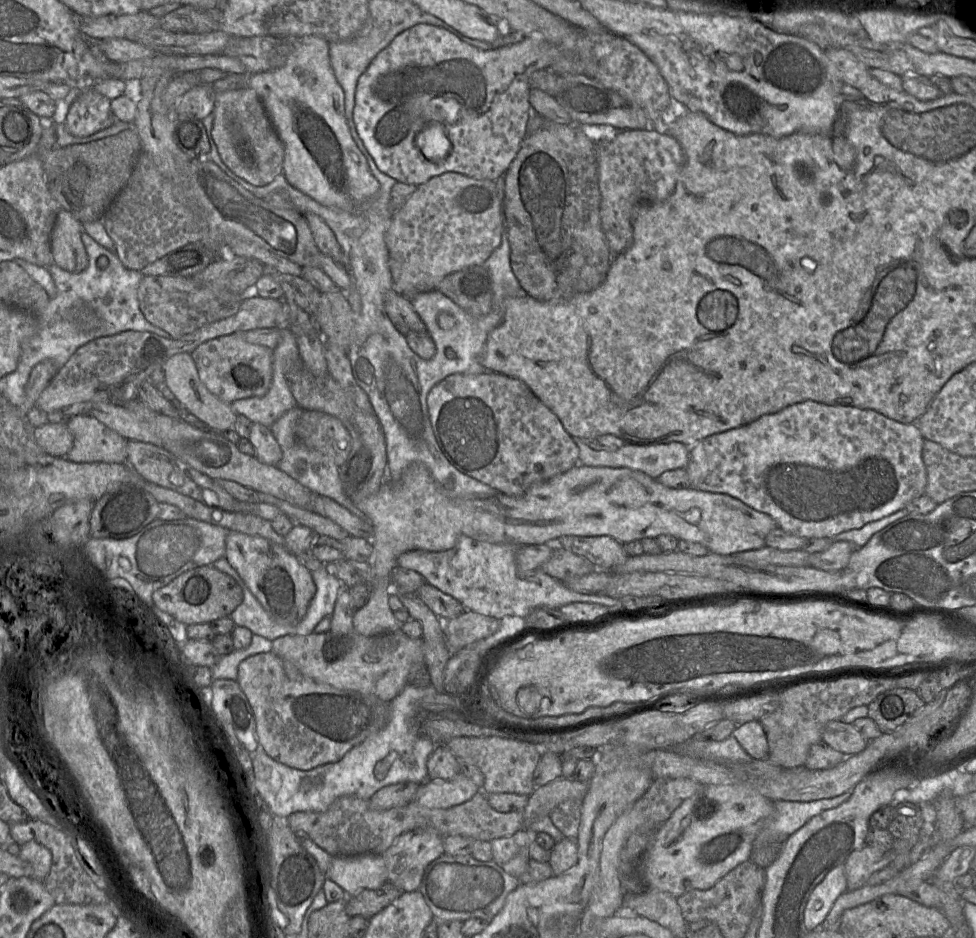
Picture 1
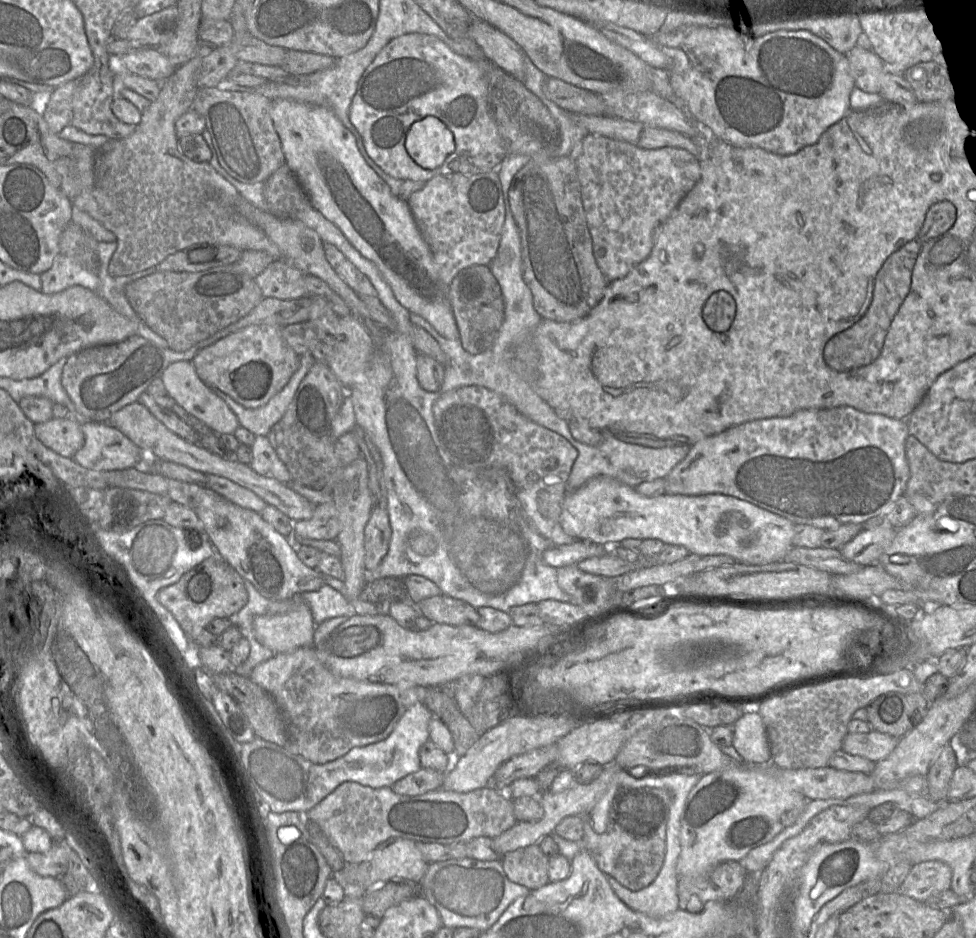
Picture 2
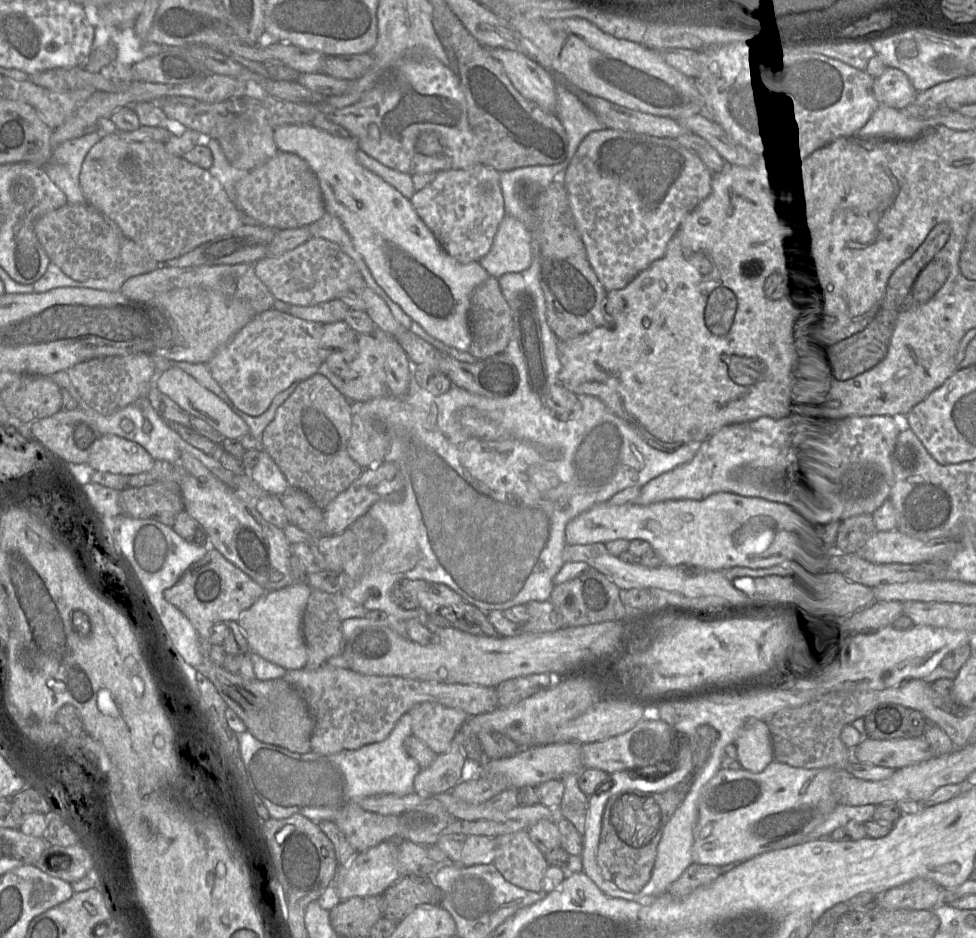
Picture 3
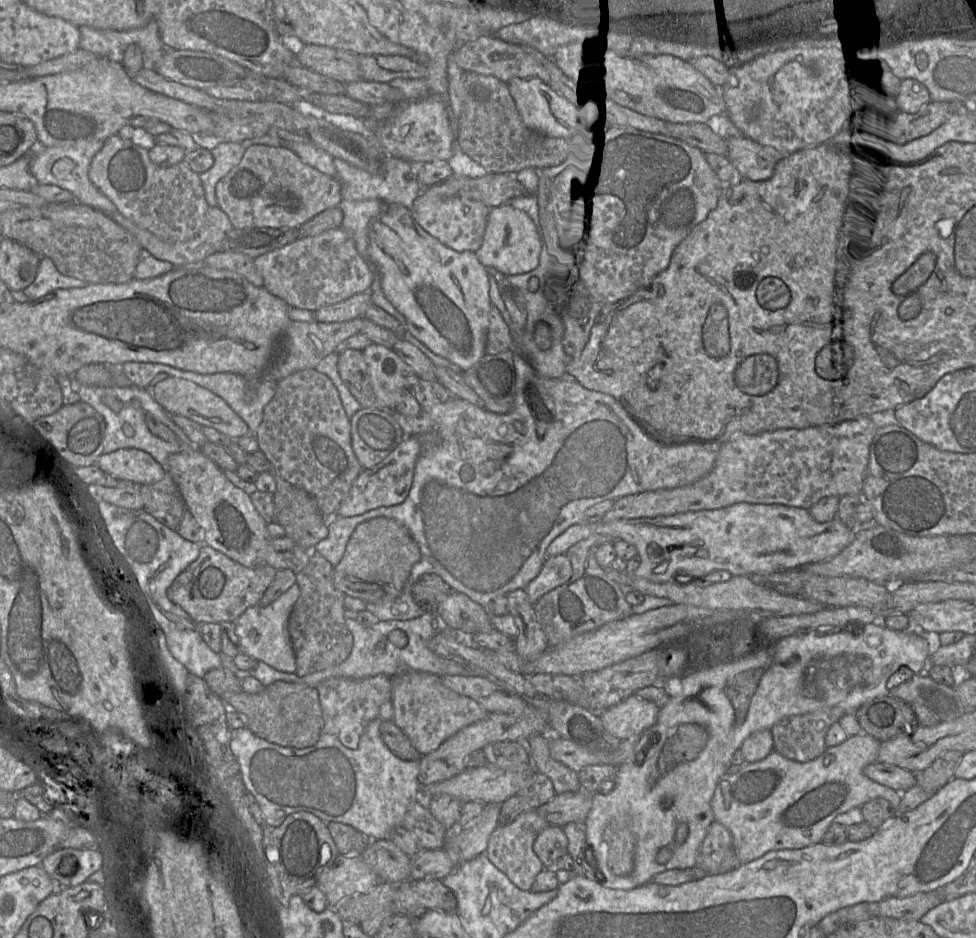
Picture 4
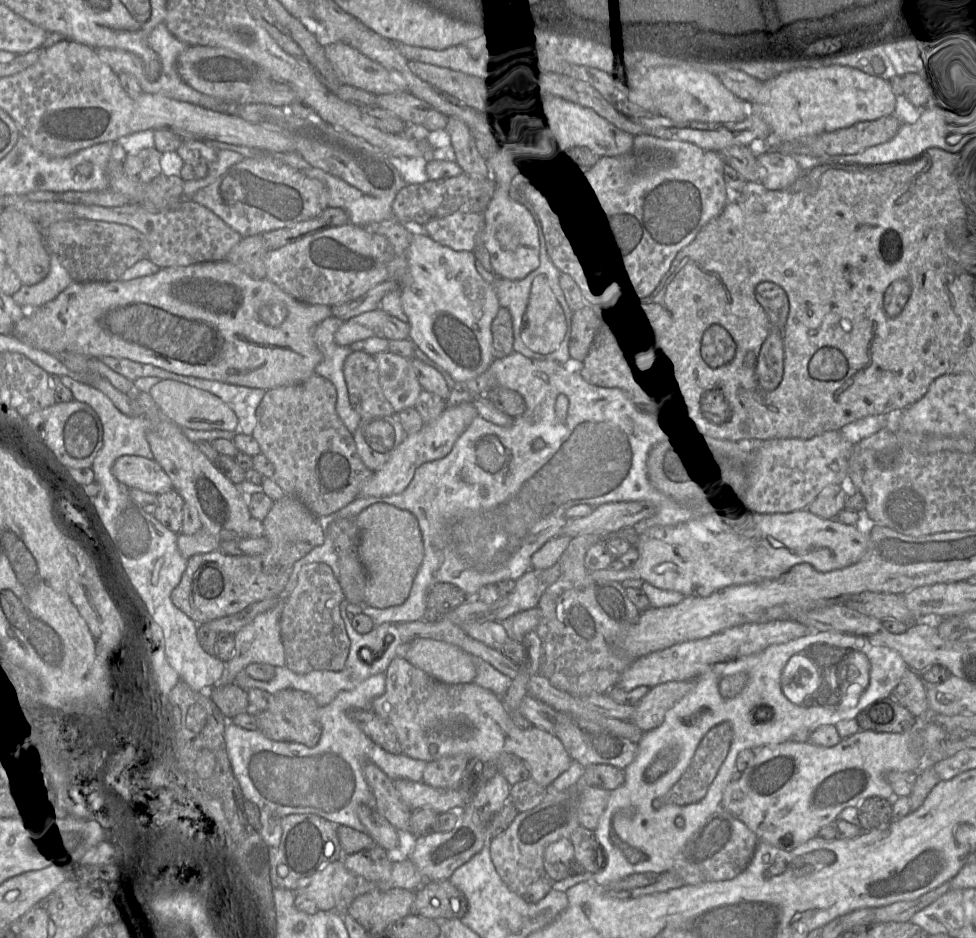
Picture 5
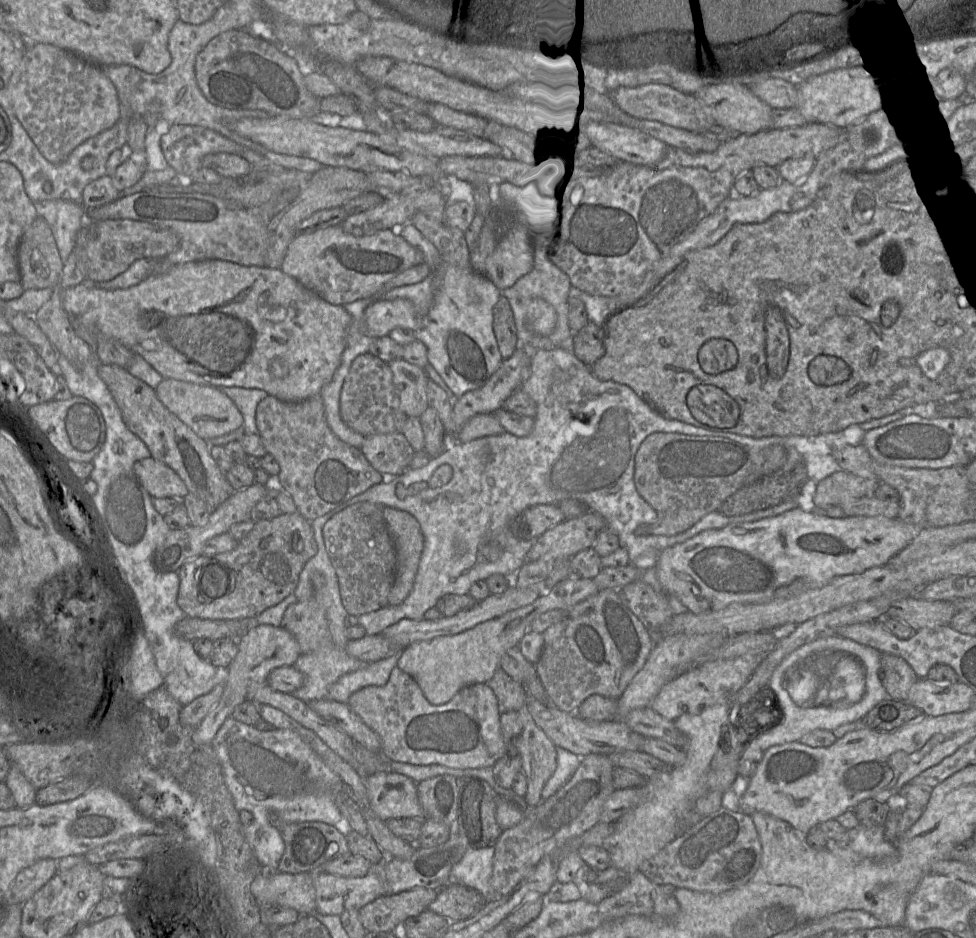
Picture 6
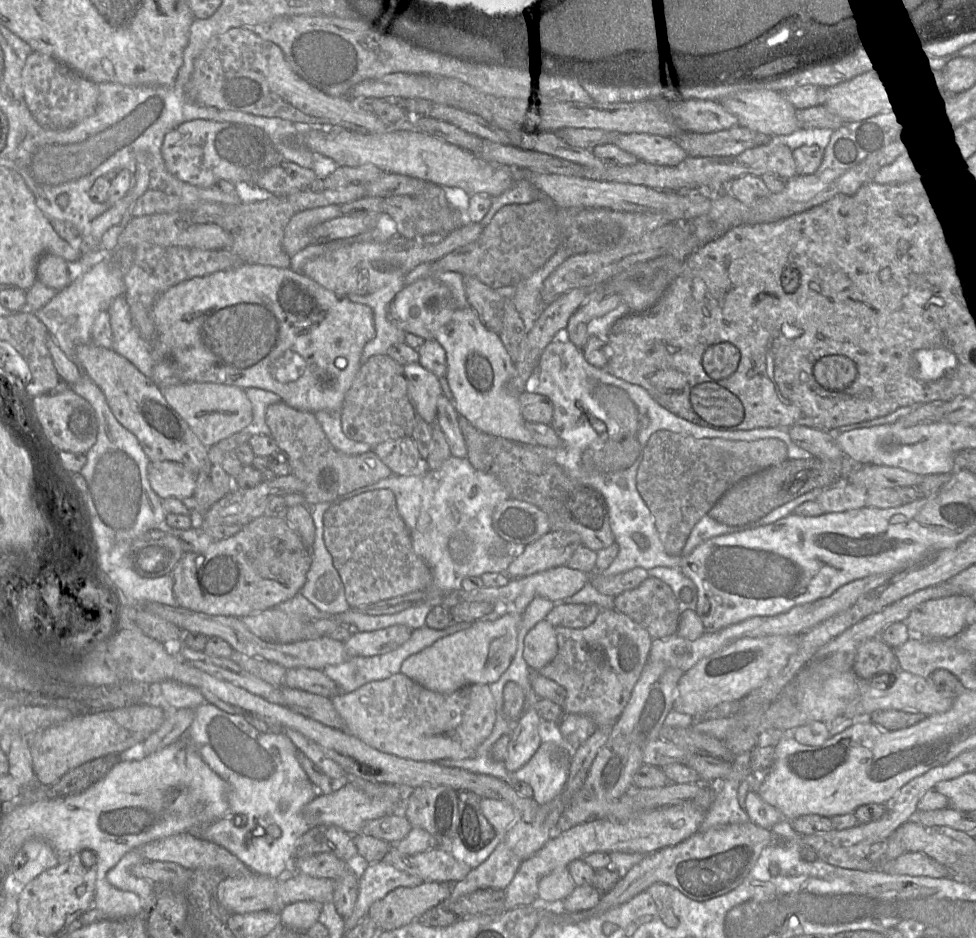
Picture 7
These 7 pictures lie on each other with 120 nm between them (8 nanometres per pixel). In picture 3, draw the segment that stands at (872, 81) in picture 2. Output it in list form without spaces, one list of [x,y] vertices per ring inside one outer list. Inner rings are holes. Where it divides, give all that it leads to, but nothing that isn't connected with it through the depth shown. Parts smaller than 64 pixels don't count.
[[[886,67],[883,73],[874,79],[873,93],[879,105],[905,110],[915,99],[917,91],[905,73],[893,67]]]

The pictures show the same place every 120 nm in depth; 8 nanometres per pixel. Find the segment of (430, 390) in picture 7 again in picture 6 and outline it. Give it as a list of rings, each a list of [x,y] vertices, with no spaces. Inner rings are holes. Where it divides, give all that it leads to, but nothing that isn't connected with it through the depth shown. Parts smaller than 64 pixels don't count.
[[[398,359],[388,363],[393,383],[400,399],[400,406],[408,417],[419,417],[428,408],[428,376],[425,370],[406,360]]]

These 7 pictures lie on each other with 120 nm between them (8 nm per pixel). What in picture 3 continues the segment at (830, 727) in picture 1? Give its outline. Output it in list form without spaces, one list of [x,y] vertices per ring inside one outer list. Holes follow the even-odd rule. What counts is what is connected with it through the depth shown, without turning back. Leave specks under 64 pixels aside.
[[[864,737],[852,749],[852,758],[897,770],[935,757],[928,742],[917,738],[878,740]]]

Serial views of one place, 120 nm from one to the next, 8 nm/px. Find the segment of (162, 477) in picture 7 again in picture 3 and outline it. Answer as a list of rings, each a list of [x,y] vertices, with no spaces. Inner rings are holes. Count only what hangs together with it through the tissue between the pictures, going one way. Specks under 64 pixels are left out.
[[[106,434],[95,442],[87,464],[96,471],[131,476],[152,469],[155,460],[138,443]]]

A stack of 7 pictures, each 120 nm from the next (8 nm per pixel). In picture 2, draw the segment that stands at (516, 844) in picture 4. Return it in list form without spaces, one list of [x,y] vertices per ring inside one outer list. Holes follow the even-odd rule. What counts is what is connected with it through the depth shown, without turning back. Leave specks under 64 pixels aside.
[[[537,843],[516,849],[501,856],[507,877],[530,890],[538,889],[549,881],[548,857]]]

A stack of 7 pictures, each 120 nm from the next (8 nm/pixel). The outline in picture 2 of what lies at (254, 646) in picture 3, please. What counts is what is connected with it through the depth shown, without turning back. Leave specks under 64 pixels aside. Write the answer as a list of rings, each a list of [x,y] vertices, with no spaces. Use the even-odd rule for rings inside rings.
[[[294,595],[286,600],[270,600],[268,611],[258,615],[253,620],[253,636],[263,646],[275,654],[286,653],[300,647],[313,646],[313,635],[316,624],[312,612],[300,595]]]

